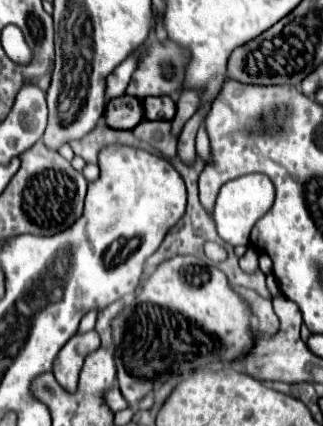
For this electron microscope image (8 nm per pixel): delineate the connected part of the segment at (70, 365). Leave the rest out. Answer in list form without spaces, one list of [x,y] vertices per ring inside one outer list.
[[[88,331],[84,335],[74,335],[68,345],[58,353],[58,361],[54,361],[54,377],[60,381],[64,389],[76,389],[78,371],[84,365],[84,359],[100,347],[100,337],[96,331]]]

